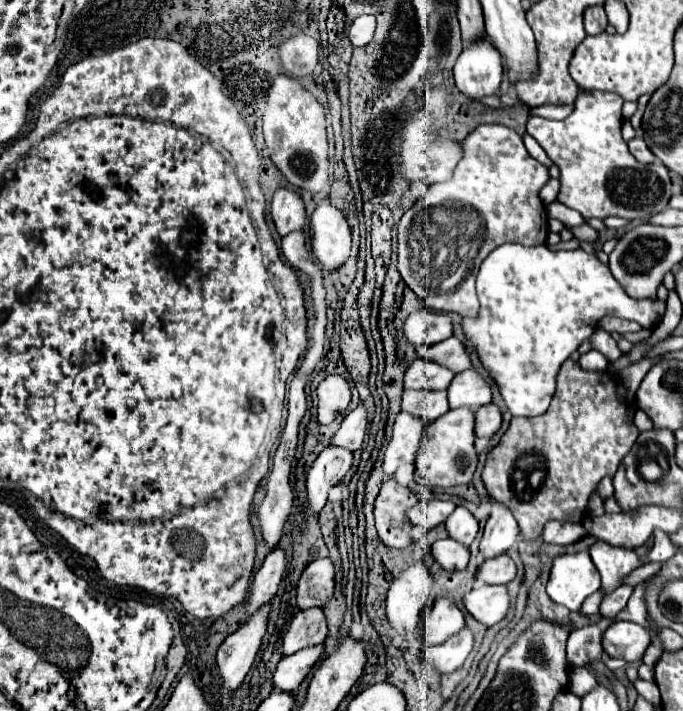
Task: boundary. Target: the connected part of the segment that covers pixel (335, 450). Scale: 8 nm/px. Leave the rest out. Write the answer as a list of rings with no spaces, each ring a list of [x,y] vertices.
[[[330,445],[312,463],[306,475],[306,487],[308,487],[308,499],[314,513],[320,513],[320,509],[326,503],[328,489],[342,481],[342,477],[350,471],[352,461],[354,461],[352,451]]]

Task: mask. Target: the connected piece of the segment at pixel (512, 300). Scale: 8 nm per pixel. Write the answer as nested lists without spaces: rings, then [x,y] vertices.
[[[514,243],[500,245],[494,249],[480,265],[476,279],[476,291],[480,299],[480,313],[476,319],[462,319],[466,337],[476,347],[482,365],[490,371],[500,393],[512,415],[534,417],[542,415],[556,387],[556,373],[560,365],[586,341],[596,323],[604,315],[616,315],[622,319],[638,321],[644,329],[652,329],[662,321],[666,303],[656,301],[636,301],[626,295],[620,283],[612,277],[608,265],[598,261],[598,257],[588,255],[584,249],[576,251],[552,251],[546,245],[540,247],[522,247]]]

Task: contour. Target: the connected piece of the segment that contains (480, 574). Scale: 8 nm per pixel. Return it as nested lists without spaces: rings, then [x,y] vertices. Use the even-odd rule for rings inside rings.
[[[508,555],[484,561],[476,571],[476,581],[486,585],[506,585],[516,577],[516,563]]]

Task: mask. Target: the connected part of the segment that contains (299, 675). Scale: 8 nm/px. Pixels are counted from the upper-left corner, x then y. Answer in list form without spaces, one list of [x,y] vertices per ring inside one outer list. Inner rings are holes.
[[[324,643],[312,645],[310,649],[302,649],[290,657],[284,657],[278,663],[278,669],[272,677],[274,685],[280,687],[282,691],[296,691],[298,685],[304,681],[304,677],[314,667],[314,663],[322,657],[322,653],[324,653]]]

